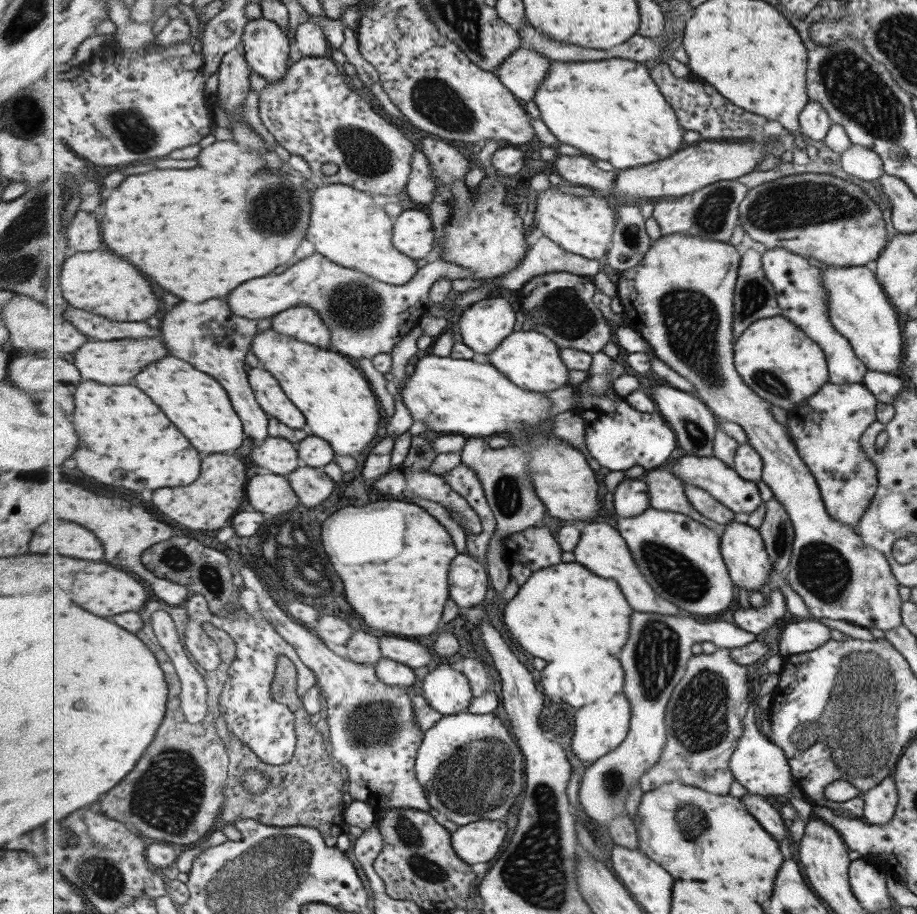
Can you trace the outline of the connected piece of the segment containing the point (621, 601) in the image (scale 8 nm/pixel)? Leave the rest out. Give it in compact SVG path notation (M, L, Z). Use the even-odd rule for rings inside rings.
M577 561L561 563L551 568L534 572L523 583L523 588L519 594L507 604L505 608L505 624L513 632L515 640L527 650L532 656L545 658L547 662L565 658L573 652L587 650L587 648L601 648L609 654L619 654L621 648L629 640L631 632L631 614L633 608L625 600L621 586L615 580L605 580L585 566L581 566Z

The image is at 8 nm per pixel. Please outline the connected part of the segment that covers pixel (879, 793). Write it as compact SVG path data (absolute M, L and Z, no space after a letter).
M893 774L883 778L874 788L865 793L861 820L869 824L885 824L891 820L897 800Z

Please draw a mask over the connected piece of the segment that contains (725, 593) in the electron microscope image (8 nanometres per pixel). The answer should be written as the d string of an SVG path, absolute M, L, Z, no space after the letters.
M652 507L639 516L618 518L616 525L647 582L659 596L677 604L683 610L700 615L719 614L727 610L729 604L733 604L733 590L736 584L733 577L729 576L730 568L722 555L722 538L709 526L683 513L667 512Z

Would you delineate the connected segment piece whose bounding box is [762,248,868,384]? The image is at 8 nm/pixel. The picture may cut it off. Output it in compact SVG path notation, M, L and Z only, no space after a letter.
M775 248L763 254L762 268L768 279L775 285L777 300L781 306L781 315L799 325L810 337L819 344L826 355L826 368L829 370L831 384L861 383L868 372L866 366L858 360L846 337L841 336L830 323L827 311L827 293L822 287L821 269L811 266L811 262L798 253Z

